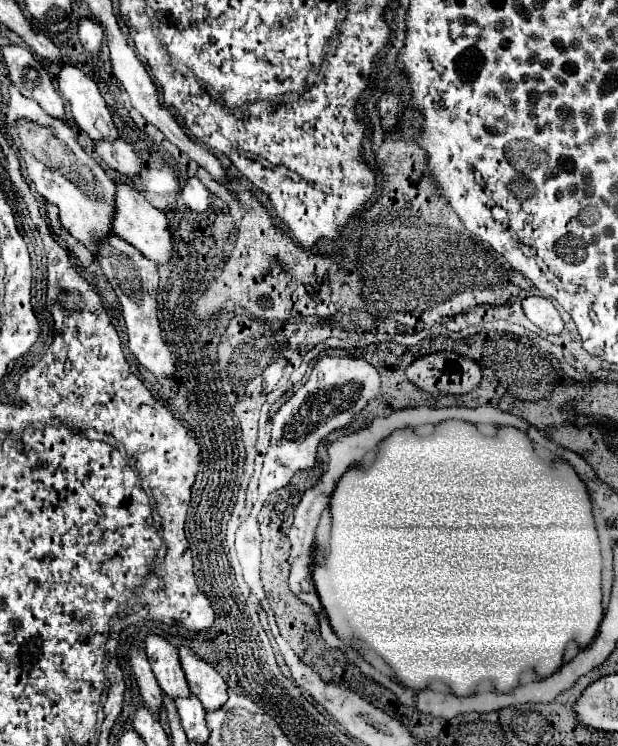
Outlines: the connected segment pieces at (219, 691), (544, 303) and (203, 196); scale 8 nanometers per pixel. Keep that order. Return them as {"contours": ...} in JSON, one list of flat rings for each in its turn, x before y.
{"contours":[[[187,646,179,648,179,658,189,688,201,700,205,712,219,710,227,702,227,684,221,674,205,660,201,660,195,652,191,652]],[[527,296,523,302,523,312,525,316,539,326,543,332,547,334,559,334,563,330,563,320,557,312,557,308,553,306,553,302,545,296]],[[197,178,187,180,187,184,181,190,181,196,185,204,195,212,205,212,209,208,209,190]]]}

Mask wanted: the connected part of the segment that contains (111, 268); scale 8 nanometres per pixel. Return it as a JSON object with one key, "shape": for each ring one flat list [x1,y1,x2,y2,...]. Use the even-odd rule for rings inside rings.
{"shape":[[111,234,99,246,99,264,101,264,107,280,111,282,113,290,119,296,119,302,123,308,123,318,127,324,131,352,139,360,157,358,157,362,141,362,141,366,145,366,151,374,155,374,159,378,173,378,175,376,175,358,173,358,173,352,167,346,167,342,161,334,161,328,159,328,157,296,160,277,157,264,149,262,145,256,141,256,141,252,137,252,127,242,121,242,115,234],[149,276,151,276,151,280,149,280],[141,332,143,332,143,336,141,336]]}

